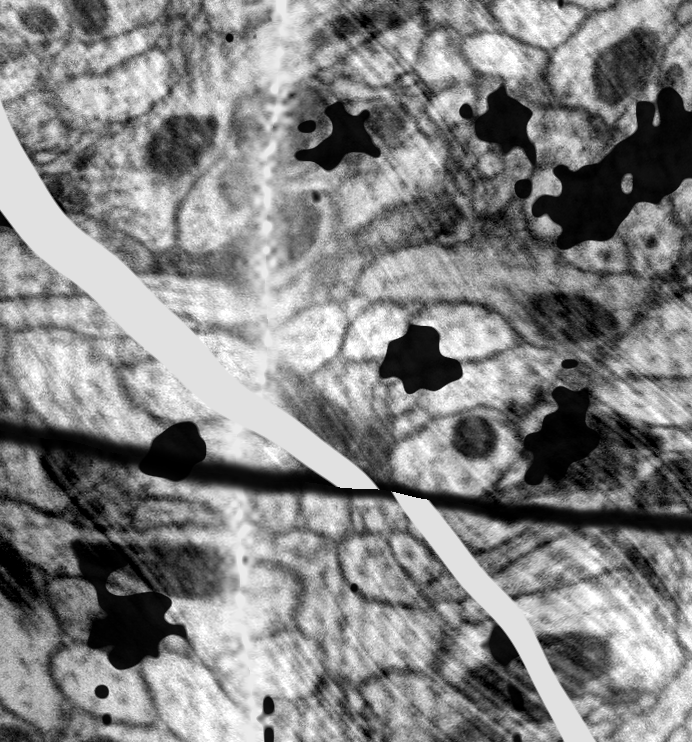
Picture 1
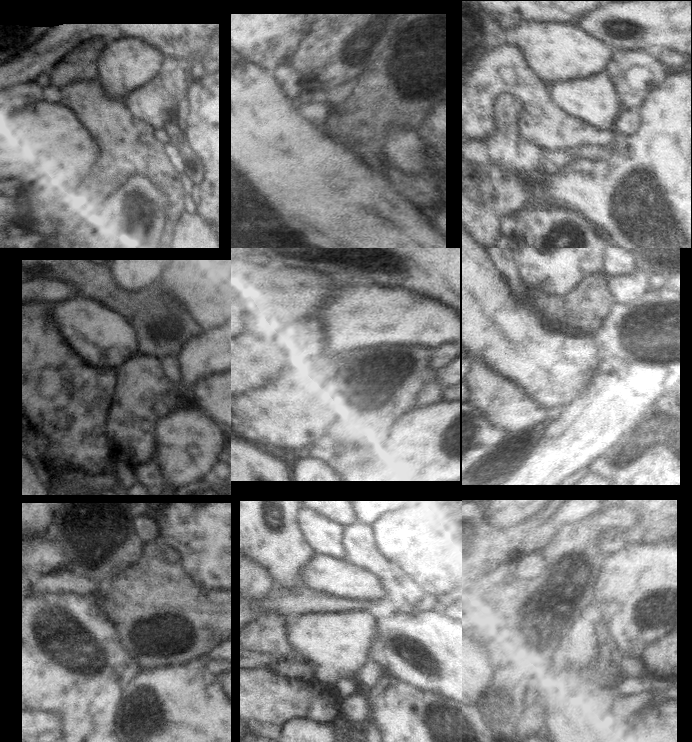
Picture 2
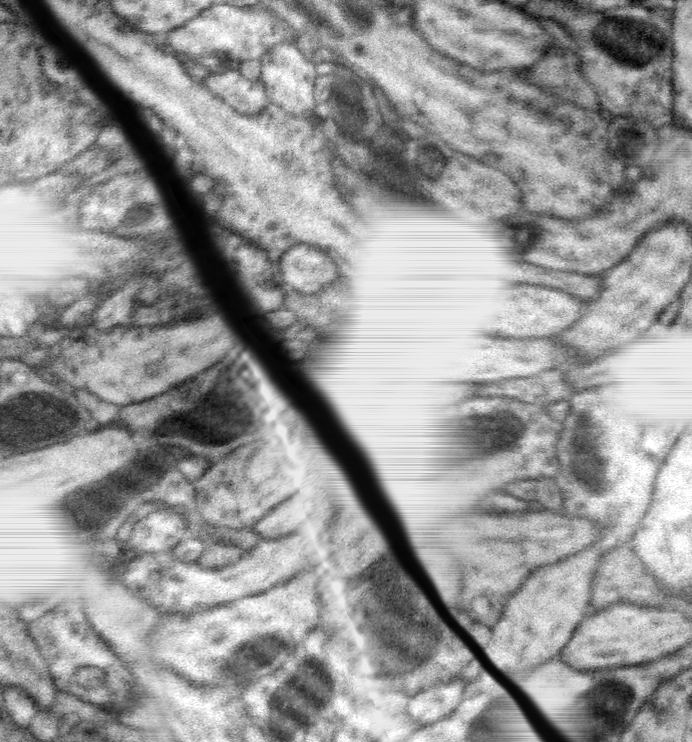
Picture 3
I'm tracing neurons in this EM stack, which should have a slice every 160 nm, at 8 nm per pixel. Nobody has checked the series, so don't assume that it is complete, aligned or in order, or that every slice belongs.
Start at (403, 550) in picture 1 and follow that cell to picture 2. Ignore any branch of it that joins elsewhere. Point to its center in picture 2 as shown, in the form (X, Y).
(359, 548)

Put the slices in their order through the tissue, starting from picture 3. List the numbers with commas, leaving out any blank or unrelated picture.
3, 1, 2

